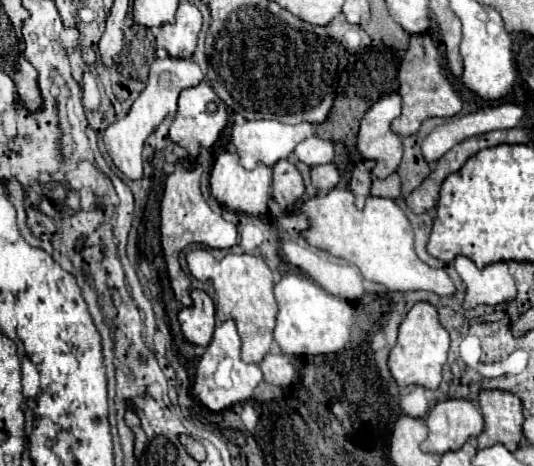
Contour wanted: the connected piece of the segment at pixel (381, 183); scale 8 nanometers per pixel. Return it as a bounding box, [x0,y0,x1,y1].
[372,174,400,200]

